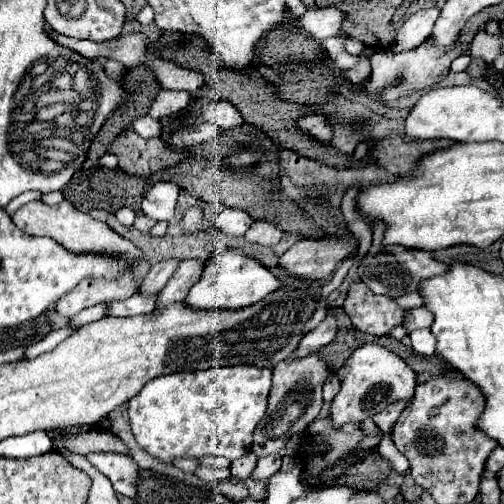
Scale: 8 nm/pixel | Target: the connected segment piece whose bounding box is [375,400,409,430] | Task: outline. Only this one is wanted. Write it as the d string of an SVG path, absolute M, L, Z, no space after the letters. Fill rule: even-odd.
M399 400L399 402L387 406L383 412L375 414L375 424L377 424L381 430L391 430L393 424L395 424L395 420L399 418L399 414L405 410L407 404L409 404L409 400Z

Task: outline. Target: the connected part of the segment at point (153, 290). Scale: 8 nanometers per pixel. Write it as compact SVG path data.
M165 260L165 262L159 262L157 266L151 266L149 274L141 284L143 296L155 296L157 292L161 292L177 266L179 266L179 260Z

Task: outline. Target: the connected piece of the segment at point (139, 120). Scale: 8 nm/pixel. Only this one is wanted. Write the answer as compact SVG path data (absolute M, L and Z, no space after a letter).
M135 116L135 120L131 122L131 126L133 126L133 130L135 130L139 136L143 136L143 138L159 136L159 132L161 132L159 122L157 122L155 118L151 118L151 116Z

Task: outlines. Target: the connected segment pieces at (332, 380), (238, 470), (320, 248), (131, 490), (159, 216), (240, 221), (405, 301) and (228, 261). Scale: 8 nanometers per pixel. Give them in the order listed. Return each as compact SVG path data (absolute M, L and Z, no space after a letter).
M331 372L323 384L323 400L331 402L335 398L335 394L339 392L339 378L335 372Z
M253 451L248 452L237 460L234 460L230 466L232 477L236 480L245 480L249 478L256 463L257 456Z
M297 240L283 256L279 256L277 266L285 270L287 276L301 278L305 282L315 282L327 278L355 244L349 240Z
M87 454L87 460L101 472L105 474L115 492L127 496L127 498L137 498L137 482L139 482L139 466L133 458L123 456L123 454Z
M157 182L145 192L141 210L155 220L171 220L175 212L177 196L179 196L179 188L175 188L173 182Z
M223 208L217 216L215 228L227 236L244 236L254 222L253 218L245 211L235 208Z
M411 292L407 296L397 298L397 304L403 308L419 308L419 306L423 306L423 296L421 296L421 292Z
M223 250L219 254L209 256L205 262L205 270L201 278L191 286L185 304L195 310L239 310L247 308L259 300L263 300L267 294L275 292L283 282L271 274L259 260L237 254L231 250Z

